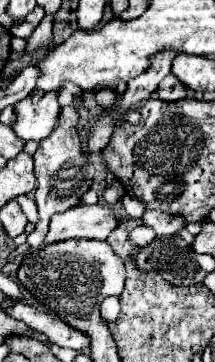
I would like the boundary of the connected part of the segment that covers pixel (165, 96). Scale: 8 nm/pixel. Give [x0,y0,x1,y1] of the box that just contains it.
[157,74,187,102]

